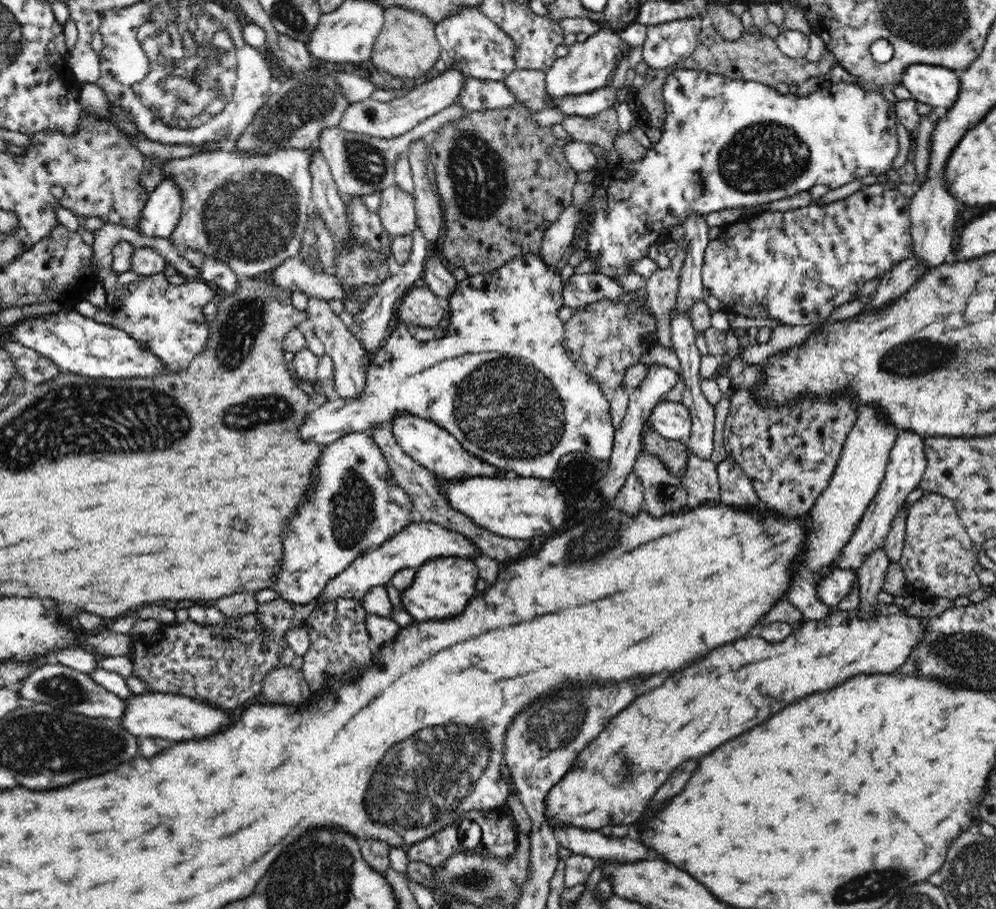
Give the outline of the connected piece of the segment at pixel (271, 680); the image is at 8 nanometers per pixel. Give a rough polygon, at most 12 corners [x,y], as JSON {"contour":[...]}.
{"contour":[[274,667],[261,694],[272,704],[307,702],[311,690],[302,669]]}

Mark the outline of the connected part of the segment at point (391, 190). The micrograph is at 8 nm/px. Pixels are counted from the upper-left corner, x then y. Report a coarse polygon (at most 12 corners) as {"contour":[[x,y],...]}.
{"contour":[[394,183],[377,213],[390,238],[417,225],[413,195]]}

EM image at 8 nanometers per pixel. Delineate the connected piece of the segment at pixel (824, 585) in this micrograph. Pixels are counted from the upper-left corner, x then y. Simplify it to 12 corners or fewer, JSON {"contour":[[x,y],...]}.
{"contour":[[830,568],[816,594],[834,607],[852,590],[853,569]]}

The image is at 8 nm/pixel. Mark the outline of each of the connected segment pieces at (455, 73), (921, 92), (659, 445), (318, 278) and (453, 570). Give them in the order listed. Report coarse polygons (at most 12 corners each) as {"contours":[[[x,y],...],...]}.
{"contours":[[[458,70],[400,98],[350,104],[338,127],[378,138],[410,132],[456,101]],[[924,64],[900,84],[915,101],[941,111],[956,102],[956,71]],[[648,428],[642,451],[657,456],[676,478],[687,467],[683,441],[660,436]],[[298,256],[268,271],[272,285],[308,298],[344,301],[341,281]],[[467,557],[417,568],[401,592],[416,620],[460,614],[476,594],[479,568]]]}

